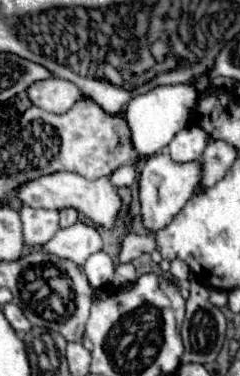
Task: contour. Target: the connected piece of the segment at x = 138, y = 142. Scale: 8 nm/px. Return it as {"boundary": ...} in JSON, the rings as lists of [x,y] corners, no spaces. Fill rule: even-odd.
{"boundary":[[[193,85],[155,87],[153,91],[131,99],[125,109],[125,115],[127,115],[129,127],[131,127],[133,147],[135,147],[135,153],[139,155],[139,159],[143,159],[143,155],[147,157],[147,155],[155,155],[155,153],[163,151],[169,145],[169,141],[175,137],[175,133],[187,125],[195,105],[197,105],[197,91]]]}

